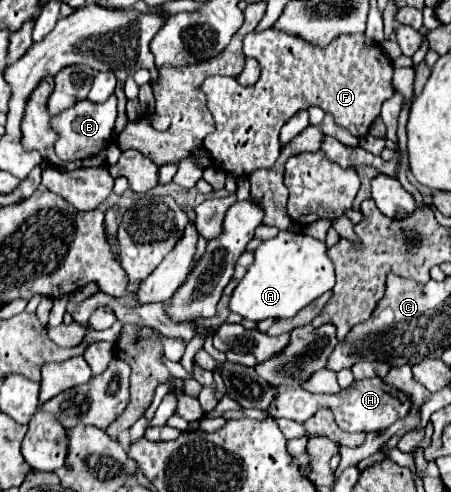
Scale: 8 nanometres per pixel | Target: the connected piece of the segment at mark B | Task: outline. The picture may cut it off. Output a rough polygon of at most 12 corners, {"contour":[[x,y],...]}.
{"contour":[[116,96],[78,102],[52,118],[62,162],[106,148]]}

